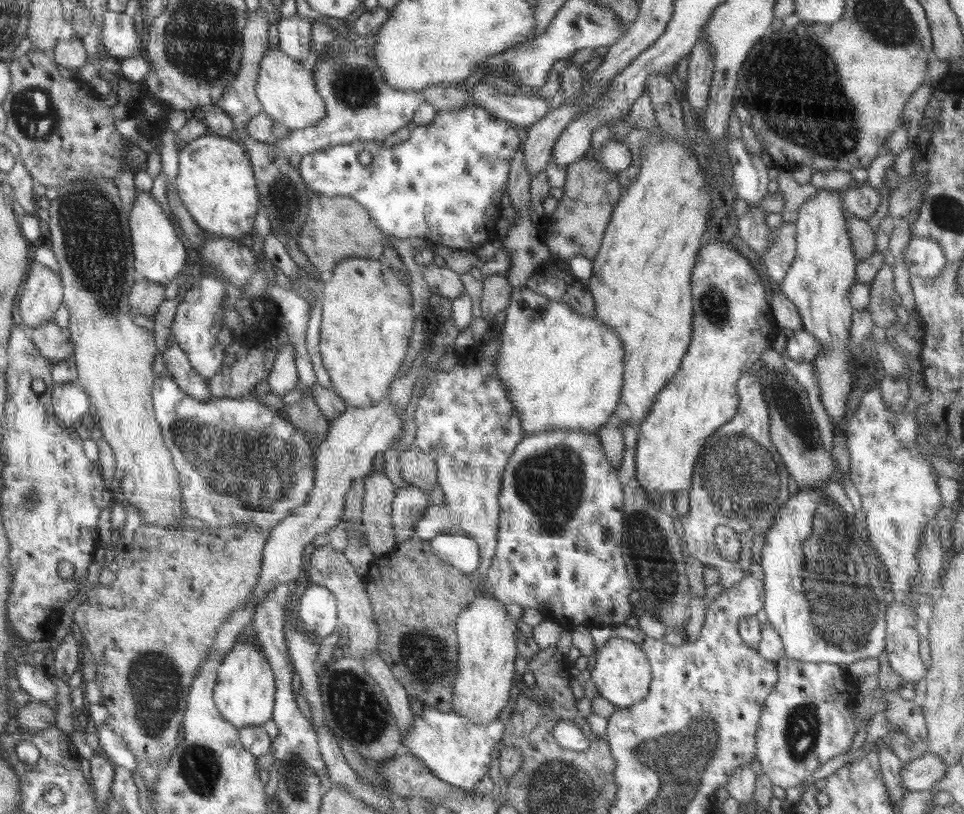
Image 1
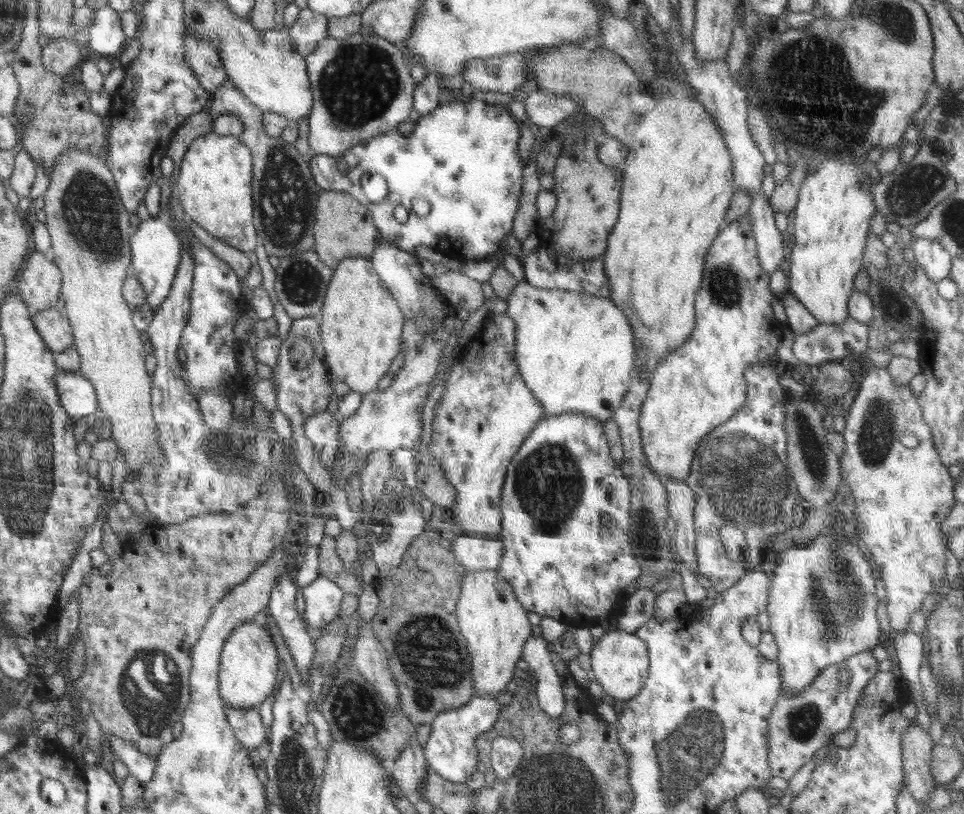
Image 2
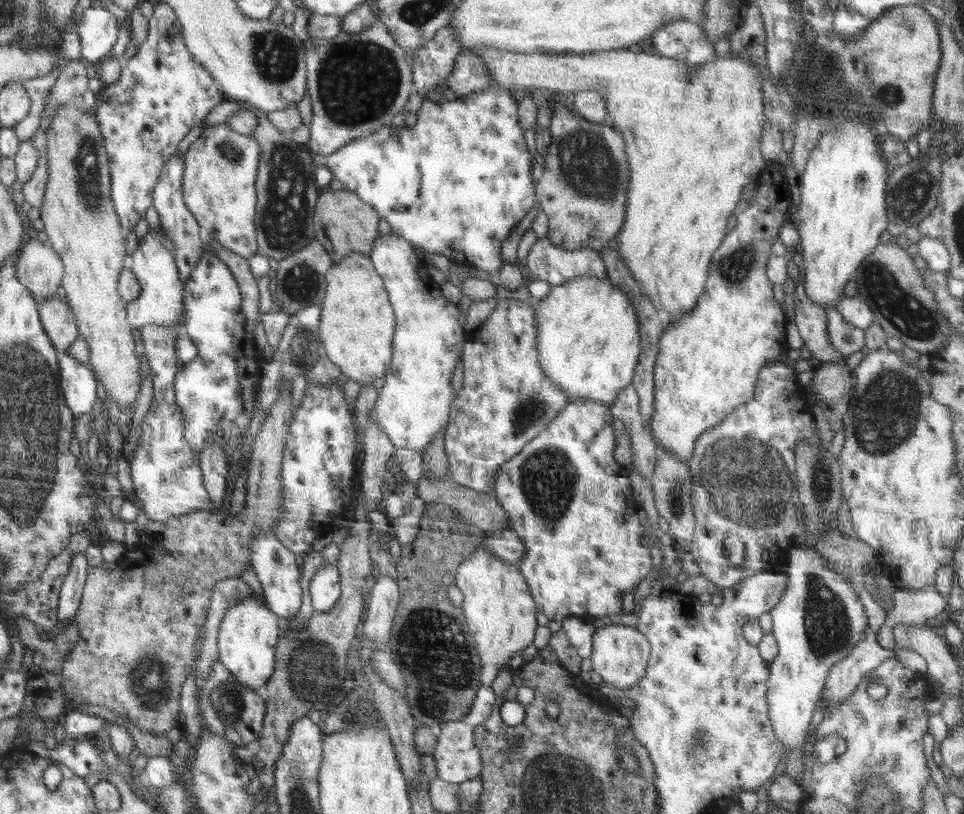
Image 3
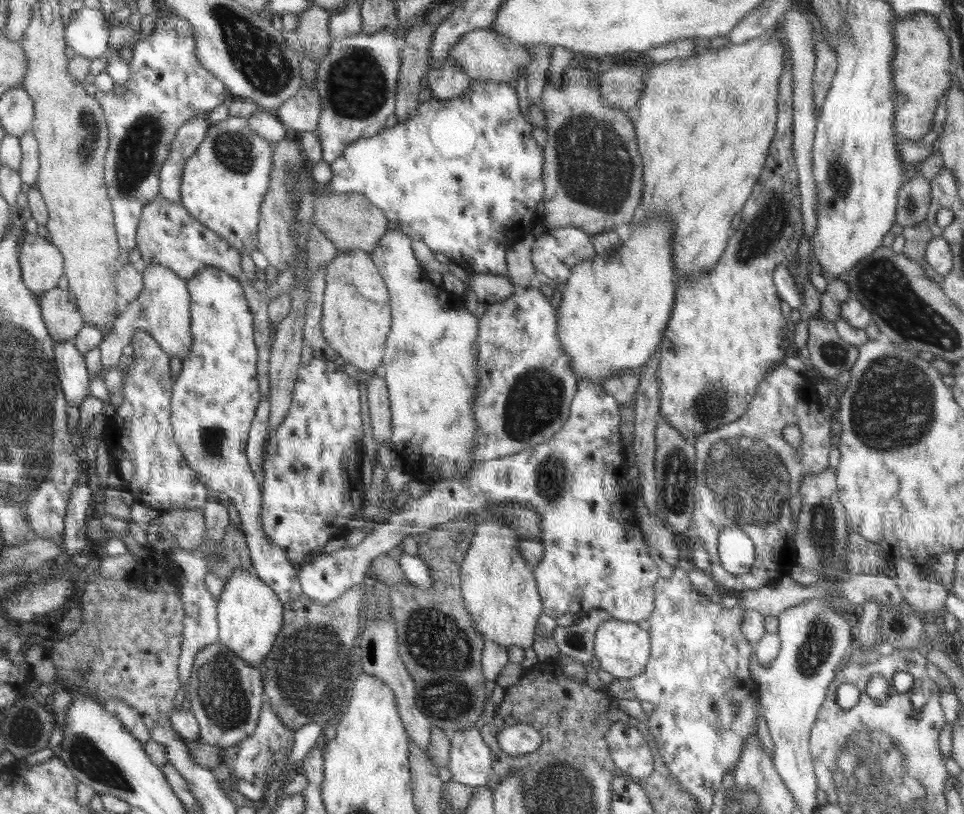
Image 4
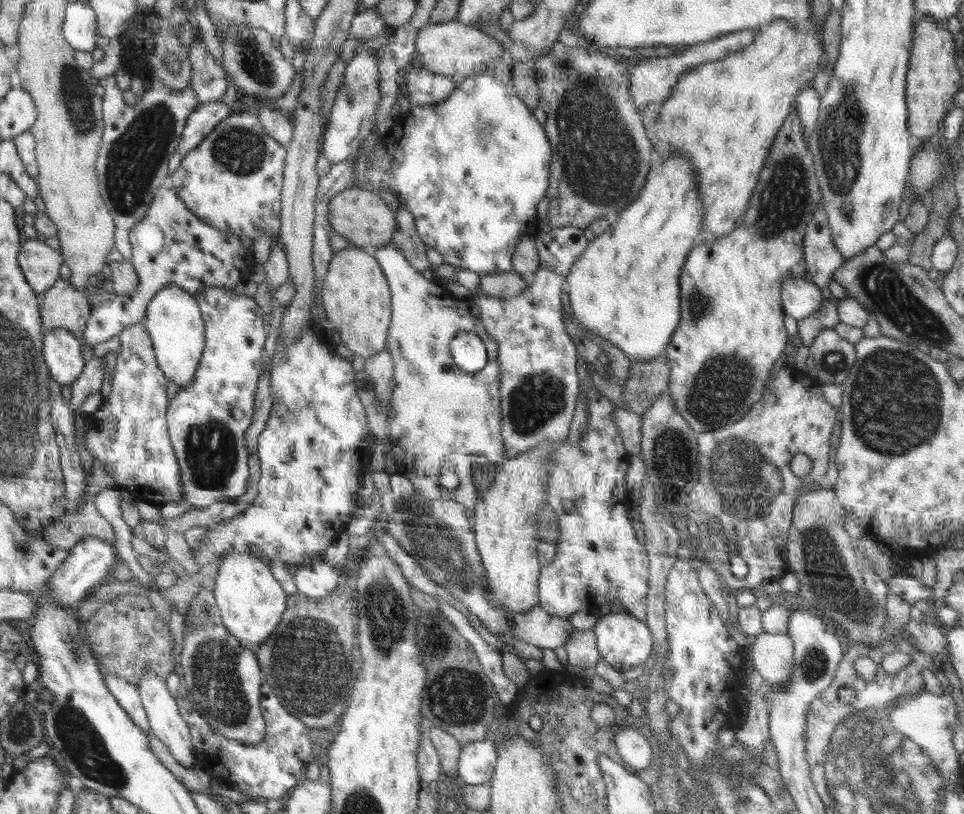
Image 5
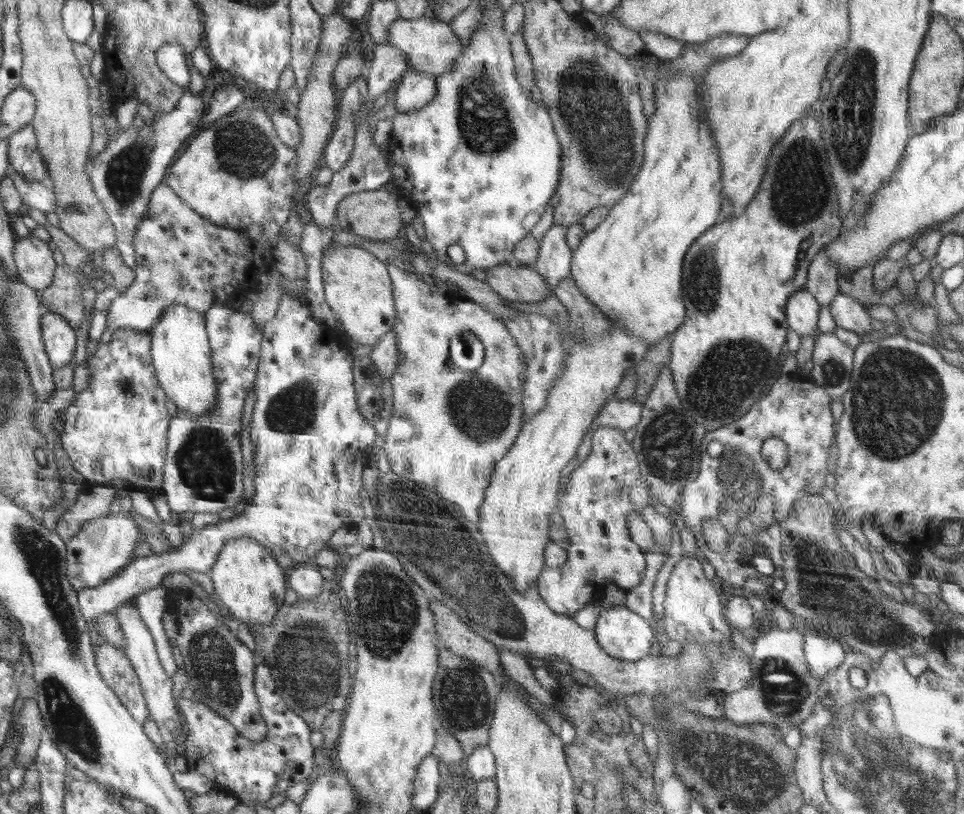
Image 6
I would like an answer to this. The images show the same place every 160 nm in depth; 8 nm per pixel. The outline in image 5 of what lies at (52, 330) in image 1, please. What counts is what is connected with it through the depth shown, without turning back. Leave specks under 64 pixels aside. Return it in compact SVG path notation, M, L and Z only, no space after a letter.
M59 278L46 293L42 294L44 314L48 330L60 328L81 335L87 329L91 308L86 296L71 285L70 279Z

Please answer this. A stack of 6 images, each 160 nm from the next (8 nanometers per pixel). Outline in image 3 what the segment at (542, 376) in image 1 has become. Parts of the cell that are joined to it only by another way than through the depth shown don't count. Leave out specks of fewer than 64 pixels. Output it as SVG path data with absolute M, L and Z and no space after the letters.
M577 276L551 287L544 298L531 300L528 305L532 307L538 323L535 347L545 376L569 394L572 401L589 398L611 407L617 394L631 384L641 351L638 316L630 297L612 284L609 277Z

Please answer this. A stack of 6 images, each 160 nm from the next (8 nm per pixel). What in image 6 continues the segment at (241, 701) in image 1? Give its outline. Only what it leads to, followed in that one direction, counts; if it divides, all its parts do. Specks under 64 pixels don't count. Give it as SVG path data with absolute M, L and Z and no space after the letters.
M246 537L224 542L224 548L218 554L218 559L208 575L214 586L214 596L232 612L234 619L248 626L268 626L275 620L276 610L284 602L286 578L264 544Z

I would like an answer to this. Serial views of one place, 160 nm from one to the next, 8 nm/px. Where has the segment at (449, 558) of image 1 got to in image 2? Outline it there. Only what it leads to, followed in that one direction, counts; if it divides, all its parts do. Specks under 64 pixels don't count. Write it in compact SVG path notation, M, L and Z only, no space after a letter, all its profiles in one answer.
M466 534L452 541L452 555L468 571L495 571L504 556L504 542L498 535Z

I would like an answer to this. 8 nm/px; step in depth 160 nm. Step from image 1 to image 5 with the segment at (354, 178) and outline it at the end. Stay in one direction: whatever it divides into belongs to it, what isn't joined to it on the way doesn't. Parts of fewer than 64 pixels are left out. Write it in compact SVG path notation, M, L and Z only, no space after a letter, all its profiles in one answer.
M505 56L488 65L488 69L478 77L466 77L457 83L456 90L443 102L425 105L424 107L406 107L406 110L394 121L393 126L386 128L380 144L375 146L371 153L362 153L355 162L356 187L368 189L374 193L390 191L399 200L399 206L403 206L415 220L415 229L421 241L427 246L437 250L446 264L453 267L473 270L480 275L502 273L513 270L511 263L512 253L515 251L519 240L524 237L536 236L541 230L542 222L536 215L538 202L545 196L548 190L550 174L550 161L552 160L552 147L546 136L544 125L539 124L534 114L519 100L514 89L513 62Z

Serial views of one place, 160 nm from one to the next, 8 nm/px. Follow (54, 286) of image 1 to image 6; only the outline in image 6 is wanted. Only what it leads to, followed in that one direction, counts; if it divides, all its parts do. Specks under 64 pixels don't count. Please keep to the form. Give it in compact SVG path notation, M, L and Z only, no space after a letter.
M31 233L17 242L13 258L21 281L43 293L44 288L48 289L51 285L56 264L46 241L30 236Z

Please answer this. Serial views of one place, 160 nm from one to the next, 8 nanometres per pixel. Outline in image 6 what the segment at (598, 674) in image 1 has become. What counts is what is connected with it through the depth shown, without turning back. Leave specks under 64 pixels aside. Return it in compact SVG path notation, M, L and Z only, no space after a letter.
M612 606L603 610L594 631L604 653L620 661L636 662L653 653L650 620L626 606Z

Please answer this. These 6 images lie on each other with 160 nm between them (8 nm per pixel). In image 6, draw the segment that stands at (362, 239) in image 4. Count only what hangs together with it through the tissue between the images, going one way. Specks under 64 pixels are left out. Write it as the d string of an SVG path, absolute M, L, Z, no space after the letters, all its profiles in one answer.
M400 187L392 195L387 188L374 191L362 191L343 198L336 209L336 221L339 228L350 231L358 236L371 239L372 241L384 241L393 239L402 228L401 210L398 208L398 201L402 198Z

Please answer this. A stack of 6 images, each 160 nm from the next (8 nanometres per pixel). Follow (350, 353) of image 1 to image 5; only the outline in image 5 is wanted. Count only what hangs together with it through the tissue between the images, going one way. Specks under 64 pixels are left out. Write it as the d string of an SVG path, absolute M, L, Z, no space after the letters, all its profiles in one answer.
M351 246L331 258L321 288L321 300L328 321L334 324L348 350L364 359L383 350L390 324L390 292L382 267L370 256L371 249Z

